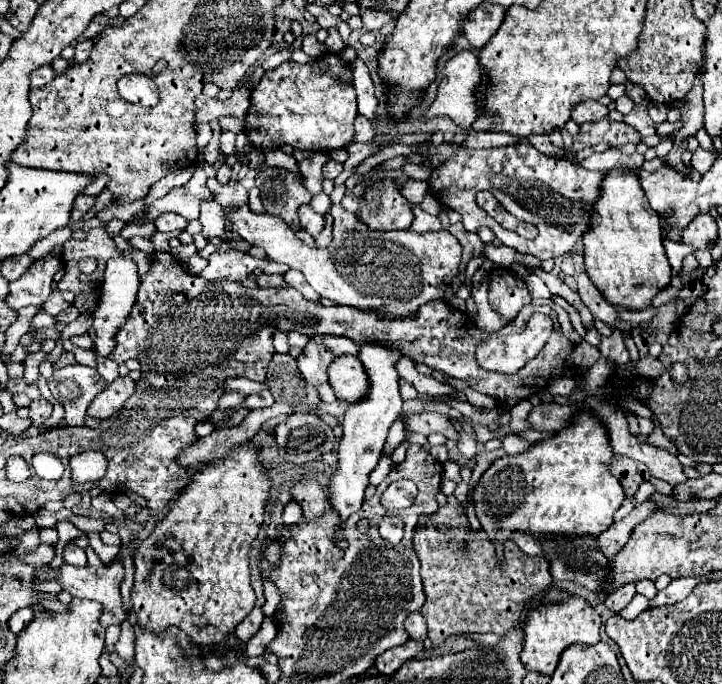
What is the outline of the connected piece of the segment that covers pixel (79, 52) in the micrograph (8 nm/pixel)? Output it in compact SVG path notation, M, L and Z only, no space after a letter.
M85 39L75 46L74 62L86 62L87 54L90 54L94 43L91 39Z

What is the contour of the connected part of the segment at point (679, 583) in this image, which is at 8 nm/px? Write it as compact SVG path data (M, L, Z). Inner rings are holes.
M689 576L689 578L677 578L677 580L673 580L665 590L659 590L657 596L649 602L649 606L651 606L651 608L657 608L657 606L677 604L677 602L685 600L687 594L689 594L699 582L703 582L703 580L705 580L705 578L693 578L693 576Z

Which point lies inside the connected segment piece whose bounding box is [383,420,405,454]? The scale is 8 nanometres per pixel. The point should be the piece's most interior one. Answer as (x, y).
(396, 436)

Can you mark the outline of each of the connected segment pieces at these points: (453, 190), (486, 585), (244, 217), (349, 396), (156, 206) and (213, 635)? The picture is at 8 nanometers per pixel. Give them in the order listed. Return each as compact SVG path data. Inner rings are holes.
M519 140L517 144L491 150L473 150L445 142L439 146L429 146L427 142L415 146L421 154L427 154L427 162L435 166L429 182L429 192L441 204L459 212L465 222L463 226L469 232L477 232L481 226L487 226L505 246L515 248L521 254L531 254L539 260L547 260L571 252L575 242L589 230L593 202L599 196L599 186L605 178L605 172L589 172L577 162L571 162L569 158L547 158L527 140ZM481 190L491 190L491 194L509 214L517 216L523 222L535 224L539 236L535 240L525 240L493 222L493 218L489 218L485 210L477 208L475 194Z
M447 496L447 506L439 508L427 526L415 528L413 546L421 560L421 578L427 594L421 614L435 648L463 632L495 632L503 636L517 624L525 604L553 584L549 562L539 556L527 556L511 540L505 544L505 562L501 564L487 534L469 528L469 520L455 496Z
M247 204L229 214L233 232L243 236L249 244L265 248L267 256L275 262L301 270L313 290L333 304L351 306L361 312L381 310L389 316L405 318L415 314L425 302L445 298L445 290L459 274L461 262L461 244L451 232L375 232L355 214L345 212L341 204L335 204L331 212L335 216L333 240L325 250L305 246L281 218L273 218L271 214L255 216Z
M341 356L335 358L333 364L329 366L329 384L333 386L339 400L353 404L357 402L357 398L365 398L369 378L359 358Z
M195 166L193 178L185 186L169 192L165 198L153 202L153 206L149 206L149 218L145 218L145 222L141 222L141 224L155 222L157 216L163 214L163 212L177 212L183 218L187 218L189 222L197 220L199 210L201 210L201 202L211 200L211 198L213 196L211 196L211 192L207 188L205 172L203 172L203 168Z
M243 444L243 446L237 446L229 452L229 456L225 460L219 460L219 462L211 462L209 466L205 468L197 468L193 472L193 482L177 496L175 504L171 506L169 514L165 520L161 520L159 524L155 524L155 530L151 532L151 536L147 540L141 542L141 546L137 548L135 556L133 556L133 562L135 562L135 586L133 586L133 592L131 592L131 600L133 600L133 612L137 614L139 618L139 626L143 626L147 632L159 632L159 630L165 630L169 626L177 626L181 628L189 638L193 638L193 642L197 646L215 646L219 642L223 642L227 638L227 634L231 634L235 630L235 626L239 622L243 622L243 618L255 608L255 592L251 588L251 580L249 580L249 550L251 550L251 544L253 540L257 538L257 532L261 530L261 522L263 522L263 512L265 512L265 500L269 496L269 478L265 474L265 470L259 466L259 460L257 460L257 448L253 448L251 444Z

